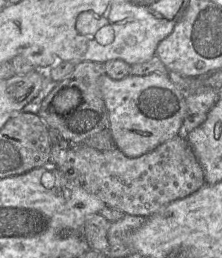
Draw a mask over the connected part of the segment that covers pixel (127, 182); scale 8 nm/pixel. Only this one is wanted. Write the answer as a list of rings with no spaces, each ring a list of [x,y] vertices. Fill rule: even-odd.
[[[179,134],[136,158],[127,157],[118,148],[99,151],[82,147],[79,150],[69,149],[60,165],[48,162],[43,167],[59,169],[70,181],[97,196],[106,206],[145,218],[170,202],[193,194],[206,184],[203,168],[194,151]]]

